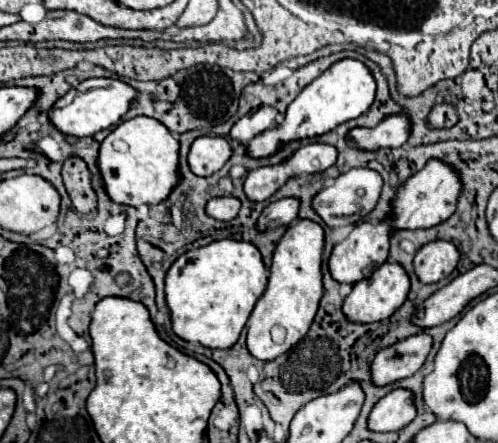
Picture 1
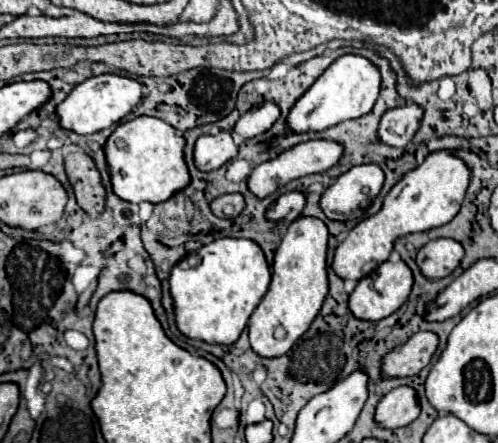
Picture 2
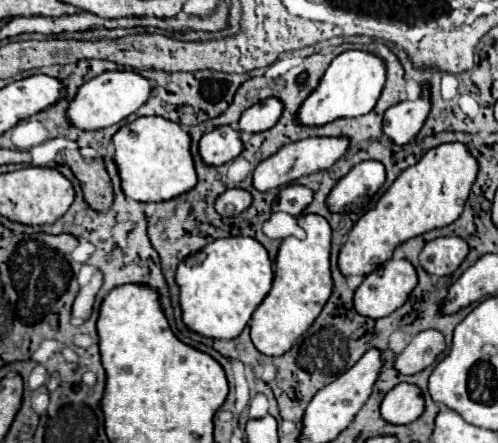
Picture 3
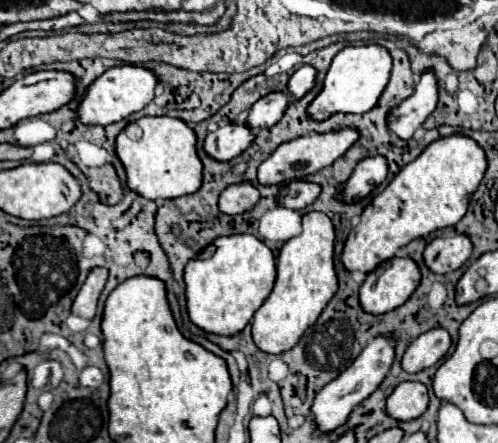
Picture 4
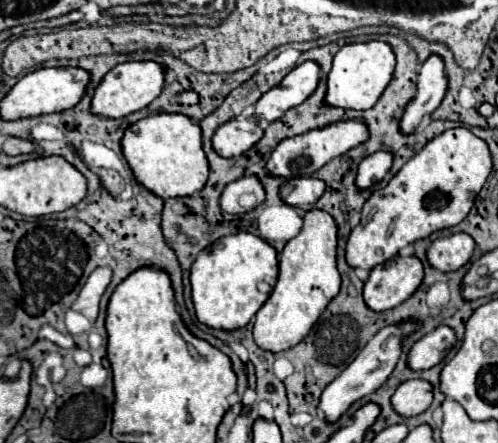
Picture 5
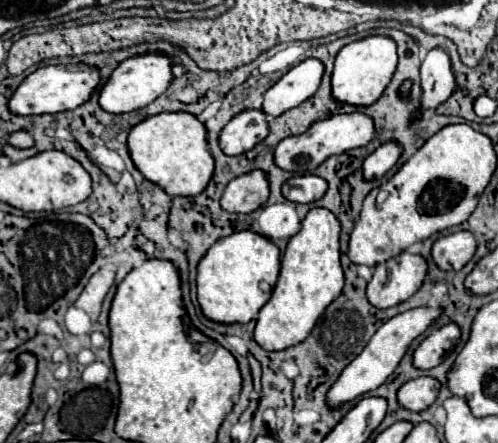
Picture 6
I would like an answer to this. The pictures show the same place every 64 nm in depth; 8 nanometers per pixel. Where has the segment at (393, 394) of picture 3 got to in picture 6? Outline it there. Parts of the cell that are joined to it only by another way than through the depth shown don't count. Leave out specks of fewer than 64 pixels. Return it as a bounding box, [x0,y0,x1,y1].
[398,376,440,412]

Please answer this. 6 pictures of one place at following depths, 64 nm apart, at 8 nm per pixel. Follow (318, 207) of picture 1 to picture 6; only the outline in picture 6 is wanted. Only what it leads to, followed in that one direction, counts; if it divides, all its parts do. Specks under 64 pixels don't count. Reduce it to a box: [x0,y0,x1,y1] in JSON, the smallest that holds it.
[364,140,402,180]

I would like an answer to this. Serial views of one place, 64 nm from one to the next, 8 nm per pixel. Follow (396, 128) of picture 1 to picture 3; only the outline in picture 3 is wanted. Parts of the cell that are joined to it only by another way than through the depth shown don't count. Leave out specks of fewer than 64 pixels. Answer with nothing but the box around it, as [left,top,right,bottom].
[384,84,432,144]

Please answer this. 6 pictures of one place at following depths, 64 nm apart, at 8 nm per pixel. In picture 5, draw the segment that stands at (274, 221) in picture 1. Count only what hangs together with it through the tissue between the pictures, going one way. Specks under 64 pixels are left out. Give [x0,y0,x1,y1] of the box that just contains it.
[280,176,326,206]

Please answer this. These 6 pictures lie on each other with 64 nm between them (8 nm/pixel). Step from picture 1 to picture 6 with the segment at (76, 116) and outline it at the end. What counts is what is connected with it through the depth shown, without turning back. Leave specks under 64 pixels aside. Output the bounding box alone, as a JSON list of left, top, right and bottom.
[98,52,174,114]

